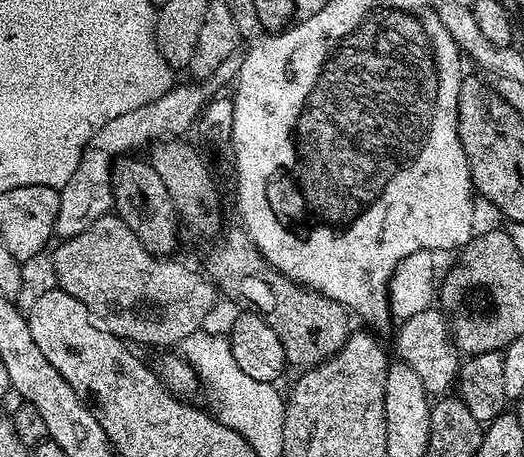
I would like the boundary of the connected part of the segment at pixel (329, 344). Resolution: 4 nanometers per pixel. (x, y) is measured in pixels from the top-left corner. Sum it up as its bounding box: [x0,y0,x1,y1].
[205,227,353,370]

